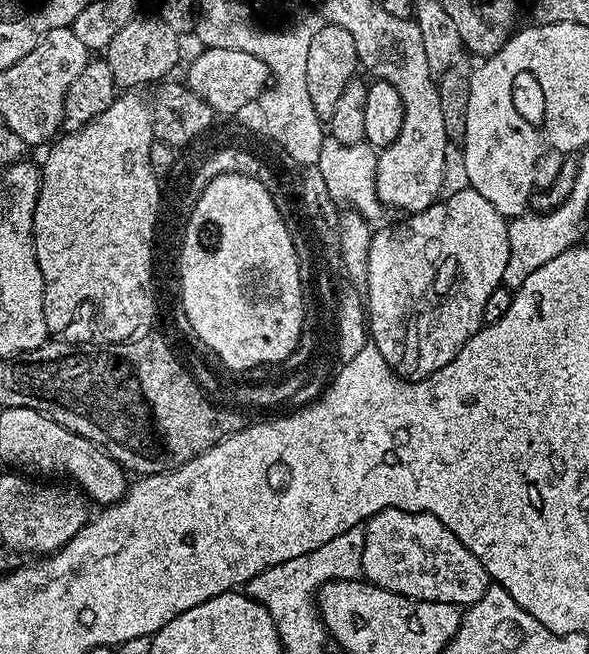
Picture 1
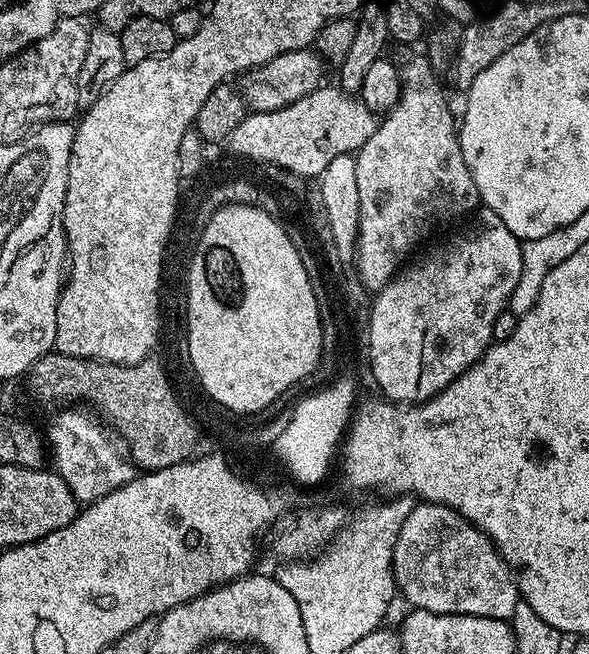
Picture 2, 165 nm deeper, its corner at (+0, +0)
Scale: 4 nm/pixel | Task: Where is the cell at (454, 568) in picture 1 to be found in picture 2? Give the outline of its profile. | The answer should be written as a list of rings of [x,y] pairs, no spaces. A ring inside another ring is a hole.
[[[418,502],[413,505],[410,514],[406,518],[406,522],[402,522],[402,530],[398,534],[398,542],[392,551],[392,573],[396,575],[396,587],[399,595],[401,597],[405,596],[405,598],[412,603],[411,607],[413,609],[421,608],[422,610],[433,612],[434,614],[470,614],[478,618],[498,618],[499,620],[511,621],[514,608],[522,599],[514,570],[502,559],[499,550],[496,548],[496,543],[492,541],[487,534],[475,528],[466,517],[455,512],[453,508],[445,504]]]

